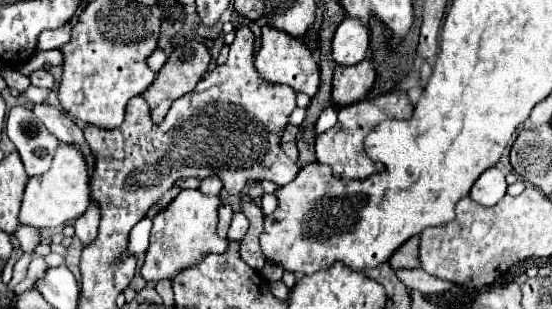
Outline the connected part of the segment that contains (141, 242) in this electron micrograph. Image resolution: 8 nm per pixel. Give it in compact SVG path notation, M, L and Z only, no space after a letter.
M144 217L132 231L130 231L130 253L138 255L144 253L148 249L148 239L150 239L150 229L152 229L152 221L148 217Z

